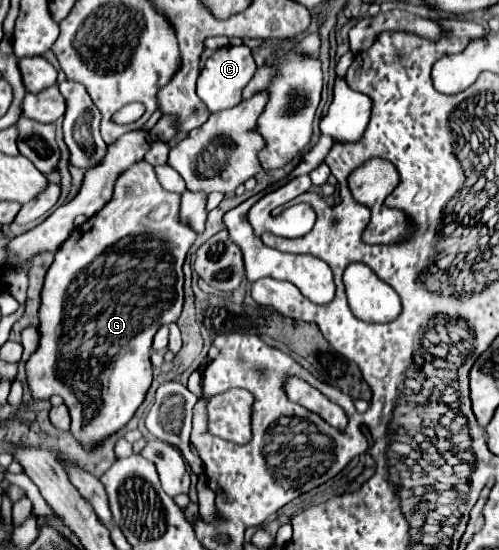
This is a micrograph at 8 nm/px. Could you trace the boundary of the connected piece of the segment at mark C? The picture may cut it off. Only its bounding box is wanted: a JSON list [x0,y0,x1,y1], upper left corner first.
[197,45,257,113]

